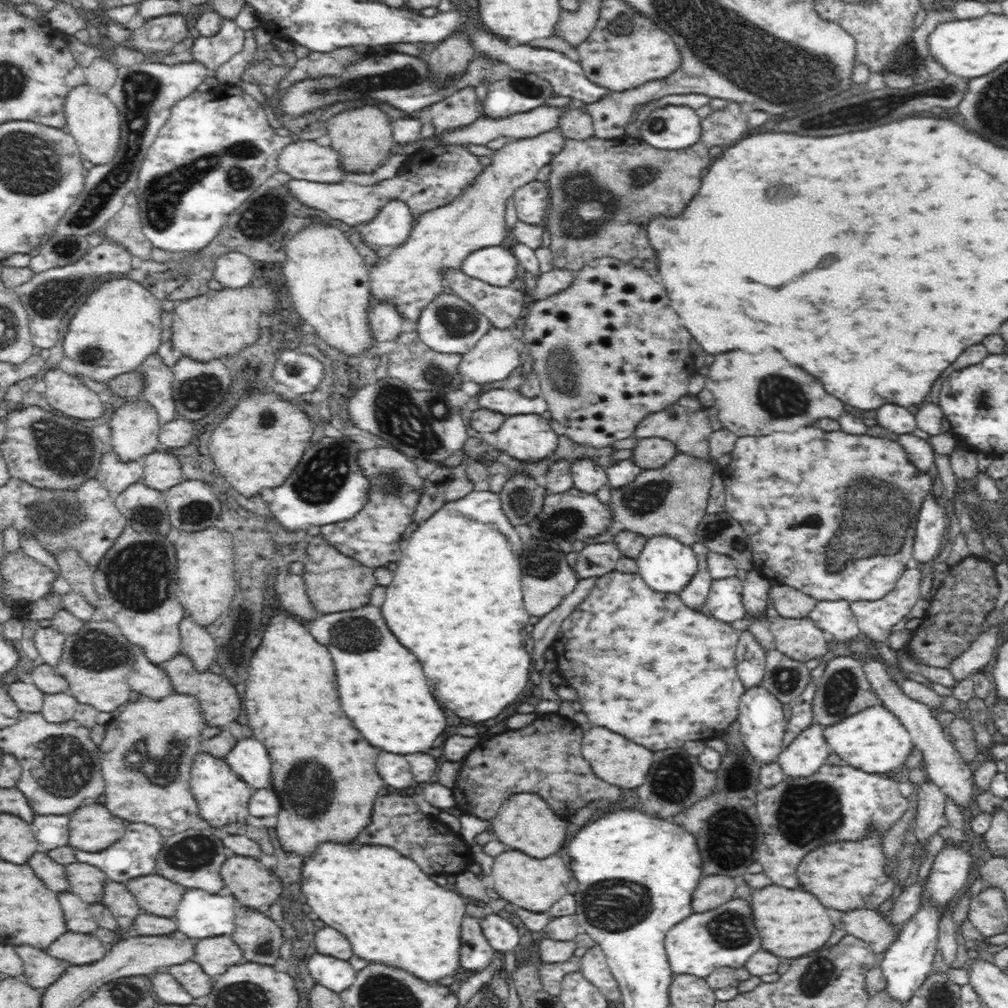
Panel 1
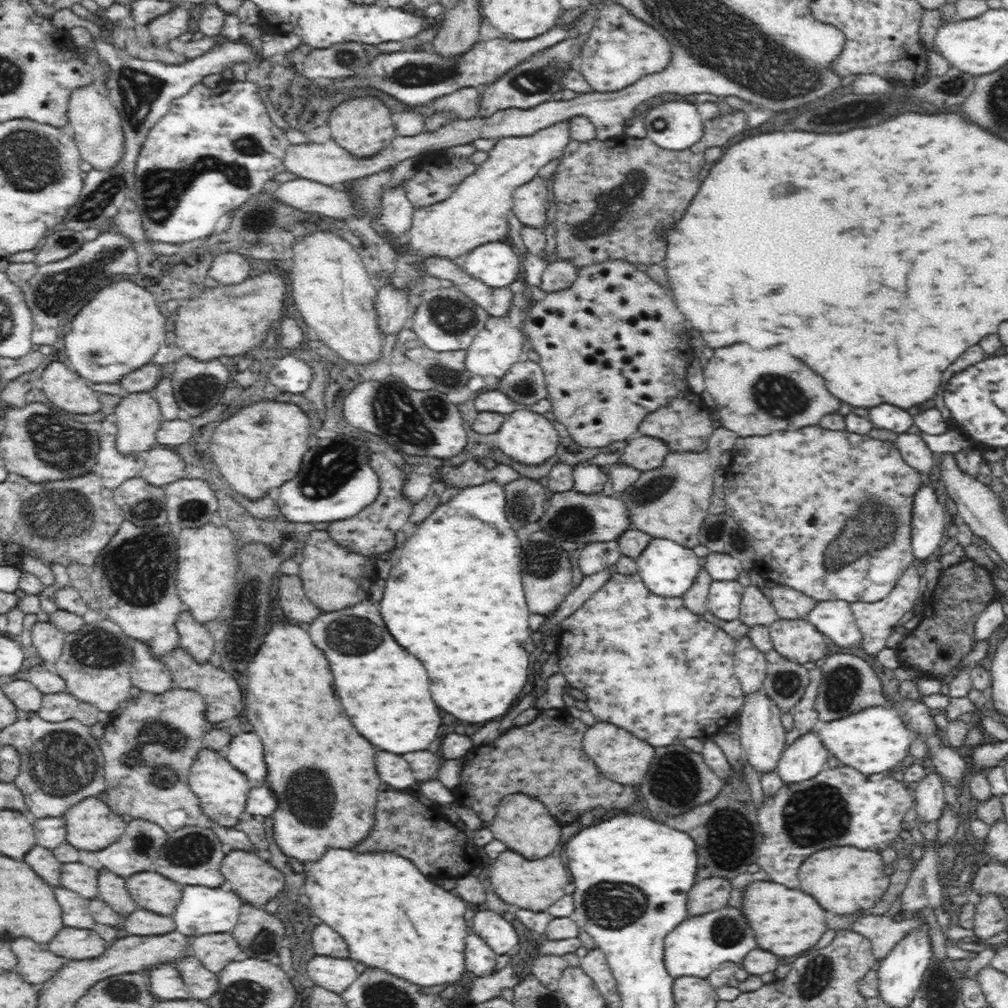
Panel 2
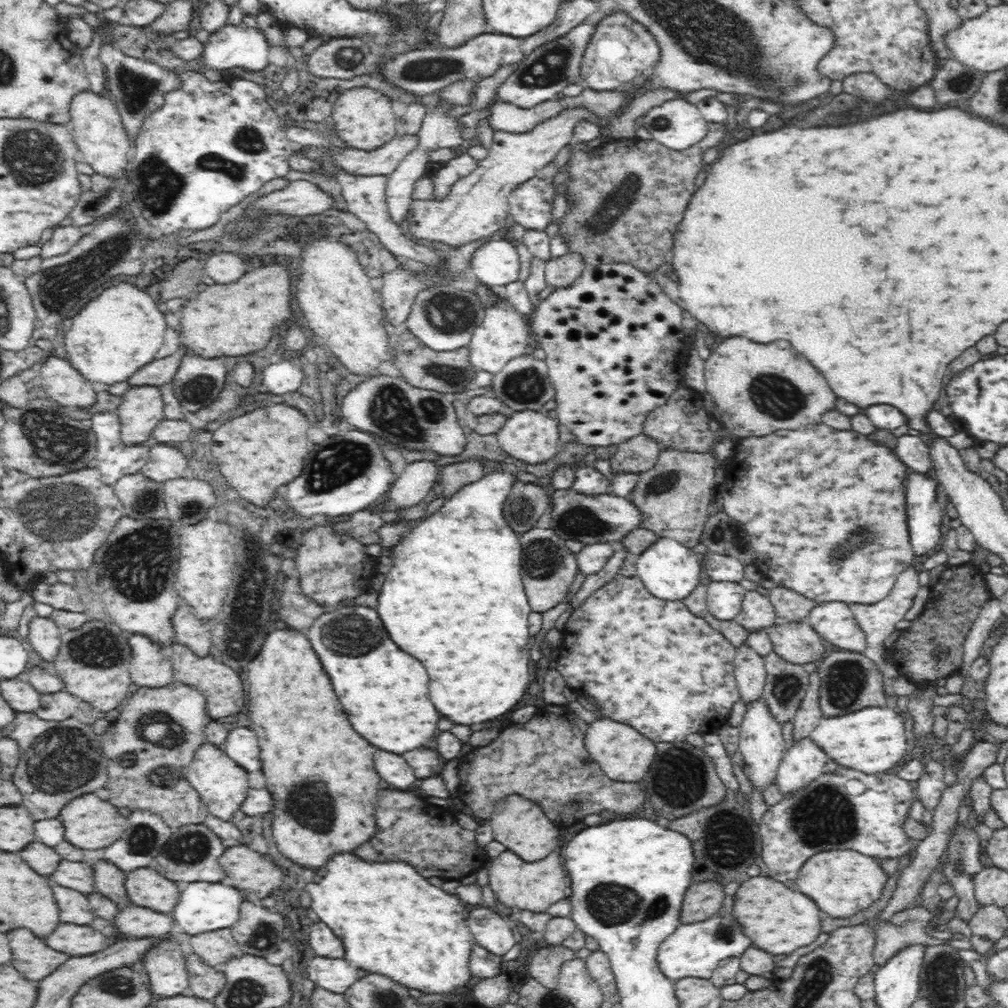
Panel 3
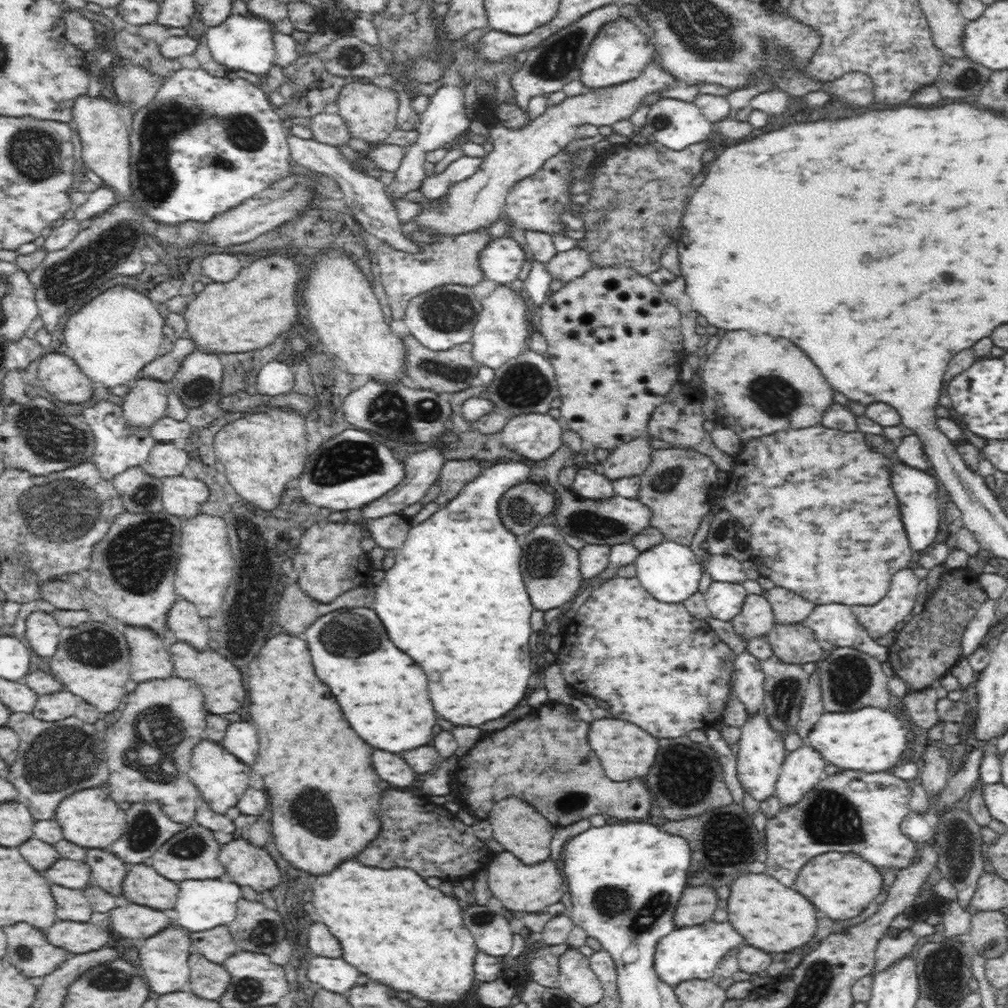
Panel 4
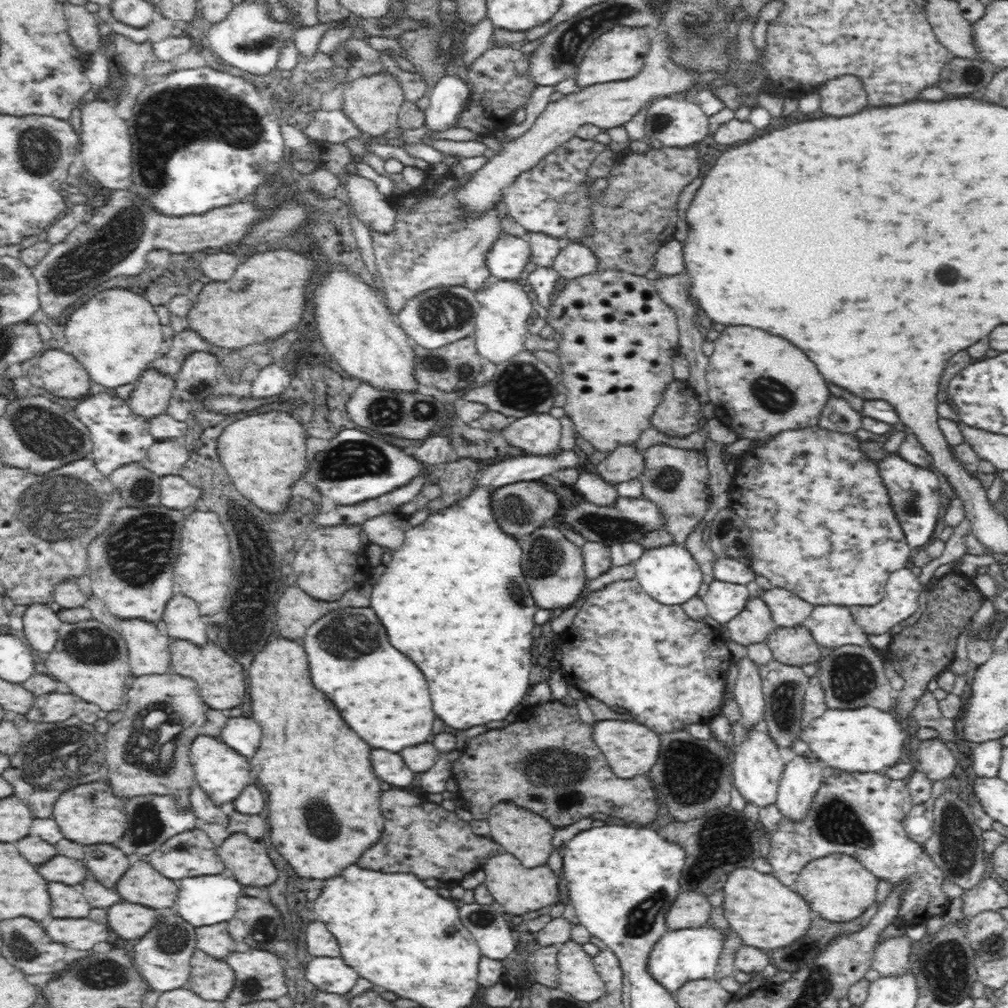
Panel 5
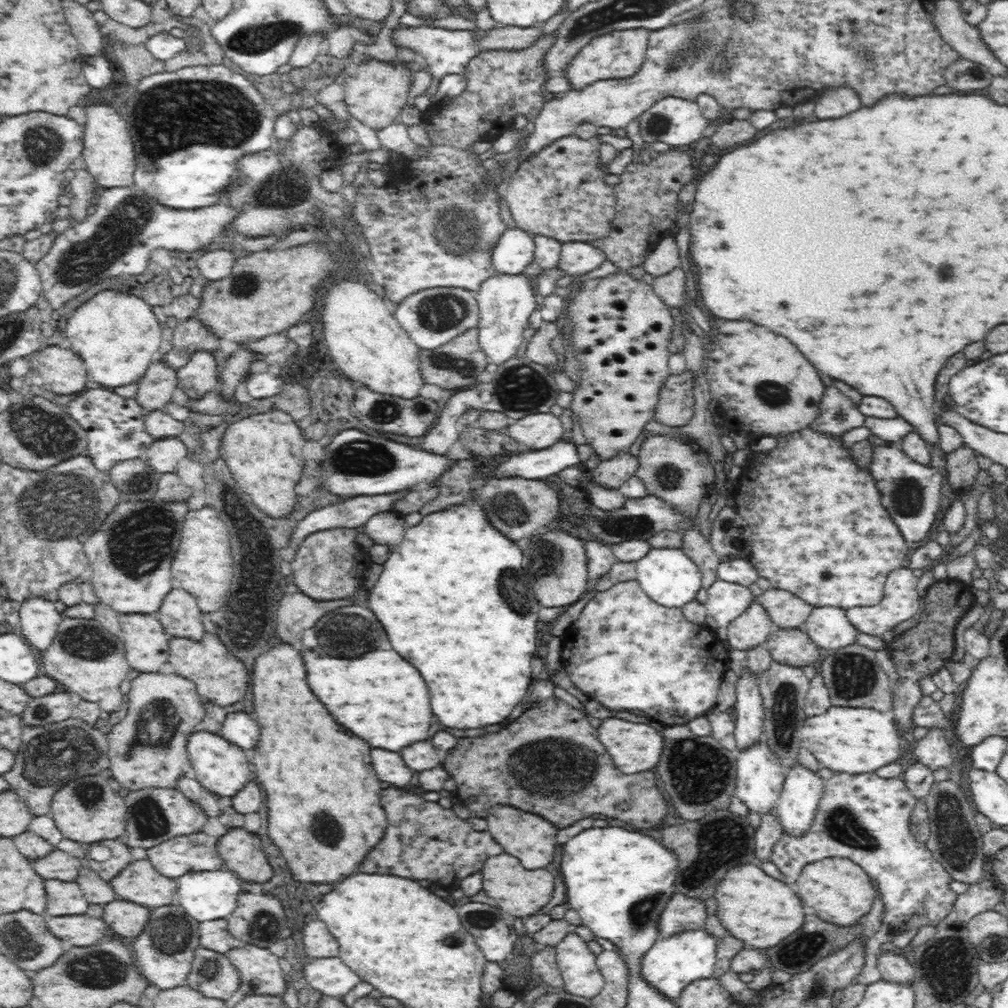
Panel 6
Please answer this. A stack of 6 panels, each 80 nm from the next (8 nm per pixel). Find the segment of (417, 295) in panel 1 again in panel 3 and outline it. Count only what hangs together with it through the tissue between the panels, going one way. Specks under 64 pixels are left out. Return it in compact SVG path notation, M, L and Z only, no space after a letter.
M570 108L524 134L494 132L488 157L478 161L478 166L470 174L460 177L452 184L445 197L412 200L412 217L408 228L412 238L426 240L427 244L444 244L450 250L458 250L478 240L498 235L511 223L510 194L519 184L534 178L540 170L552 164L562 148L572 143L574 125L584 117L599 124L599 118L595 118L587 110Z

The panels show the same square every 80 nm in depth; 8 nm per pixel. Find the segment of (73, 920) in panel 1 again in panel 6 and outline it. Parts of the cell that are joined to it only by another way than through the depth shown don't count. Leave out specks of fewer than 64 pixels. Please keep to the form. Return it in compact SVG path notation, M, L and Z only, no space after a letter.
M45 880L48 904L46 913L50 916L80 916L87 914L91 905L86 900L80 885L62 882L61 880Z

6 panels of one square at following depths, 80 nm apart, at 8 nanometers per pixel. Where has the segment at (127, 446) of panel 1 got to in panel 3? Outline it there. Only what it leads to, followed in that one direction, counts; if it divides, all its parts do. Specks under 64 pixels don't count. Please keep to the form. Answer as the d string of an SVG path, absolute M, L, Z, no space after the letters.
M158 386L131 387L117 407L120 440L127 446L138 446L153 438L154 428L165 419Z

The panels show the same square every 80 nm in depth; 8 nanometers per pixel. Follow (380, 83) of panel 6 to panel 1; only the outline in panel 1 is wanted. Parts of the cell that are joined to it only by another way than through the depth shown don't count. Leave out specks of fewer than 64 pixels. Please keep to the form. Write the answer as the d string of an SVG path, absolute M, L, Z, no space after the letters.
M366 104L356 110L348 110L332 116L327 122L330 149L338 155L339 170L350 174L374 174L396 147L393 141L391 121L387 114L375 105Z

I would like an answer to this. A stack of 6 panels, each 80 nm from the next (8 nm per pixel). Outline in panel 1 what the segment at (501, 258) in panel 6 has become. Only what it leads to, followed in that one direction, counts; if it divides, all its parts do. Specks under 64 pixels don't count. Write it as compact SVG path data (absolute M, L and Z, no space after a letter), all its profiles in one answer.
M503 245L480 248L469 254L460 270L472 278L491 284L508 287L516 276L517 257Z

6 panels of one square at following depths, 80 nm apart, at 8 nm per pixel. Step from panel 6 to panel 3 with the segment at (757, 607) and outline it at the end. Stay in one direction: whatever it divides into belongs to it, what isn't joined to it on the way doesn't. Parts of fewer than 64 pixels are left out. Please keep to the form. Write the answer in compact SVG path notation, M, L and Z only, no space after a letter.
M755 588L744 593L741 611L734 620L748 632L765 629L779 621L770 599Z

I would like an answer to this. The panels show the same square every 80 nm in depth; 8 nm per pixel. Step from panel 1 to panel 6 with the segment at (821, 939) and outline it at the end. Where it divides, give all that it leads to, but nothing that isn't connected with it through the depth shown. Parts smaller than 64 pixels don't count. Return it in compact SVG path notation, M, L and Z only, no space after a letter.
M746 864L728 870L716 892L722 924L744 944L754 948L772 948L798 932L806 922L802 900L780 880L764 874L757 864Z

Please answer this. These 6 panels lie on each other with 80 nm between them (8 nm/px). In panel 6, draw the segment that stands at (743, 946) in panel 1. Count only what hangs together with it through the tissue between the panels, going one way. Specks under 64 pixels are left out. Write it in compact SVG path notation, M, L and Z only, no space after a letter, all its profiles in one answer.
M704 928L662 936L641 960L641 972L650 985L674 1001L688 984L714 977L717 950L716 938Z

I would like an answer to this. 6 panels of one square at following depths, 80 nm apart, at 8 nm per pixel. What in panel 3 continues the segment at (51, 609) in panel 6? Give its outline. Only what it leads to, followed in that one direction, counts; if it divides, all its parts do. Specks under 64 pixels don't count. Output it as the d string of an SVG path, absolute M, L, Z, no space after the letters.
M36 615L29 622L30 634L26 639L29 649L37 652L46 662L54 662L62 647L62 630L46 617Z

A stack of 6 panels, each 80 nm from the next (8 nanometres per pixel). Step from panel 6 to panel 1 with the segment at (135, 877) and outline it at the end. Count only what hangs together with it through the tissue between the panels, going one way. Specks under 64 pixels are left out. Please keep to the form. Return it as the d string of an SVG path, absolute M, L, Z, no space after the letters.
M156 874L128 880L128 890L144 912L174 918L186 888Z

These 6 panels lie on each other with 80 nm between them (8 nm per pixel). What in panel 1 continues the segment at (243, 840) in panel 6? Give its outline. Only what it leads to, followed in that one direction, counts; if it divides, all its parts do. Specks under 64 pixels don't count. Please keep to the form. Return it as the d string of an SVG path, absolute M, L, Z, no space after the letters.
M235 853L222 864L221 877L238 906L268 914L272 904L279 900L282 890L279 877L256 858Z

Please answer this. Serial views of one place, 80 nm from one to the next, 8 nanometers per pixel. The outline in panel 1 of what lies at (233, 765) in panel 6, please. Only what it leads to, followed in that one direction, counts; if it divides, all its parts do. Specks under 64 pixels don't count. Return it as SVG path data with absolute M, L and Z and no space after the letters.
M198 752L191 760L191 793L197 800L200 818L213 829L221 830L232 836L246 834L249 800L255 793L246 783L240 781L224 759L214 758L211 754Z

